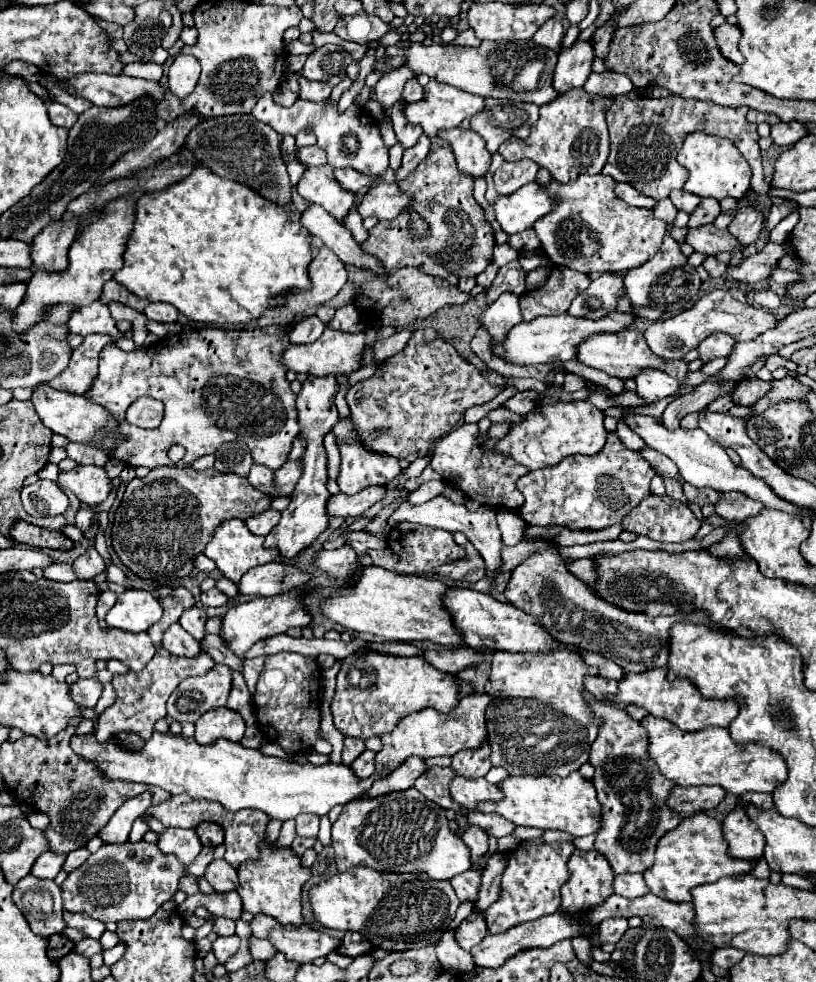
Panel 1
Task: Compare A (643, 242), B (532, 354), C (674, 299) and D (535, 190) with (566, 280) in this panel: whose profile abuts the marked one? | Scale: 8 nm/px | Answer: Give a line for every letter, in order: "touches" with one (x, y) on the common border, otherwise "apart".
A: touches (571, 267)
B: touches (545, 315)
C: apart
D: apart

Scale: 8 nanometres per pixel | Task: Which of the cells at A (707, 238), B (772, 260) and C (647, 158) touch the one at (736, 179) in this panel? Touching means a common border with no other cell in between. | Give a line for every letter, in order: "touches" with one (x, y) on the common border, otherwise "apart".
A: apart
B: apart
C: touches (721, 137)

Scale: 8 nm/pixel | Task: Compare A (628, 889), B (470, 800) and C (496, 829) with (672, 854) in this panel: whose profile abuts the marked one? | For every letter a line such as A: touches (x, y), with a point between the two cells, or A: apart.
A: touches (645, 882)
B: apart
C: apart

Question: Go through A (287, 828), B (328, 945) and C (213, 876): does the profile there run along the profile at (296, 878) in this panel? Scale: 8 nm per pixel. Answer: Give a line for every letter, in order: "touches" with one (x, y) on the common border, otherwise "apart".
A: touches (280, 848)
B: touches (278, 921)
C: touches (238, 880)

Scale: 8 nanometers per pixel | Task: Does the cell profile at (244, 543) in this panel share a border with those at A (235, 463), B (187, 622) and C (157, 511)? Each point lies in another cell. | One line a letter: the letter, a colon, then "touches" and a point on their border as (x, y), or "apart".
A: apart
B: apart
C: touches (219, 526)

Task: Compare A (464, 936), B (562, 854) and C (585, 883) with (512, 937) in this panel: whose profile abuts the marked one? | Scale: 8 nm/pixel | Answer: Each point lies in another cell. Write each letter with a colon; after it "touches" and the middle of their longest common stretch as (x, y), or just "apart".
A: touches (479, 942)
B: touches (522, 923)
C: touches (565, 916)

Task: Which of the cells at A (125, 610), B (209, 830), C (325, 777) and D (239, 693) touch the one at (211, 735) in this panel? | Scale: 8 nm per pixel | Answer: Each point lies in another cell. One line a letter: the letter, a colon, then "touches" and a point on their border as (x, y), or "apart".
A: apart
B: apart
C: touches (215, 742)
D: touches (238, 714)

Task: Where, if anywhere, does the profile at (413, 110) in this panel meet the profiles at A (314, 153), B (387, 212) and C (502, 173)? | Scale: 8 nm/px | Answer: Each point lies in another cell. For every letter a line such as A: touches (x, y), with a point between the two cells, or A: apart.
A: apart
B: apart
C: apart

